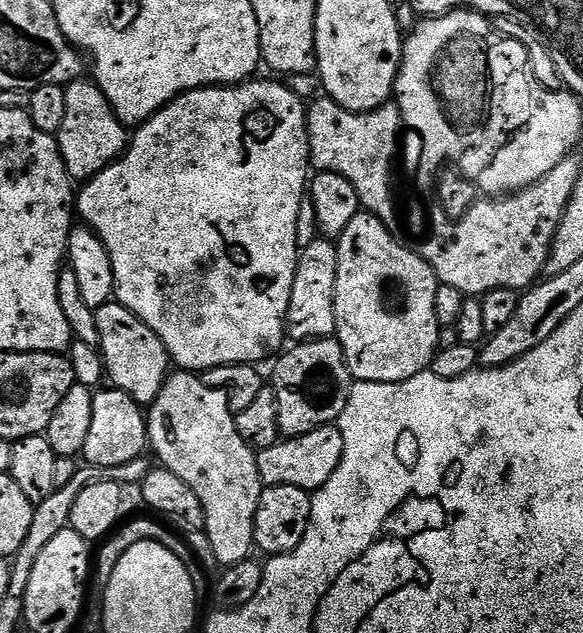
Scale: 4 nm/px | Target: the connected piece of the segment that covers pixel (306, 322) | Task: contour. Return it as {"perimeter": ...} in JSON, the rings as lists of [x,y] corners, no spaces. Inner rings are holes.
{"perimeter":[[[319,239],[300,250],[292,283],[292,299],[286,316],[286,331],[291,342],[301,343],[335,336],[337,274],[338,247],[333,240]]]}

